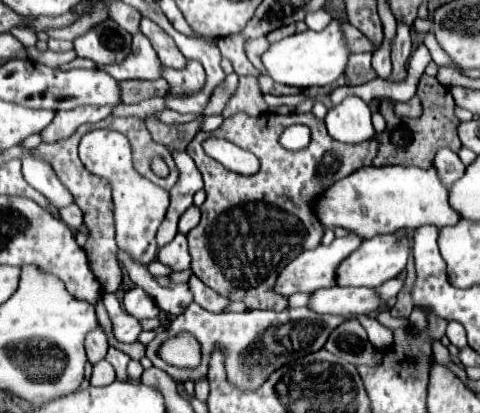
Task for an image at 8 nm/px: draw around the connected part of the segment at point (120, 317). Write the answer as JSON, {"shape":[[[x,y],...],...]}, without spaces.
{"shape":[[[106,293],[104,295],[104,307],[112,319],[112,327],[114,327],[114,335],[118,341],[124,341],[124,343],[132,343],[138,339],[140,331],[142,331],[142,325],[136,317],[128,315],[122,305],[118,303],[118,297],[114,293]]]}

